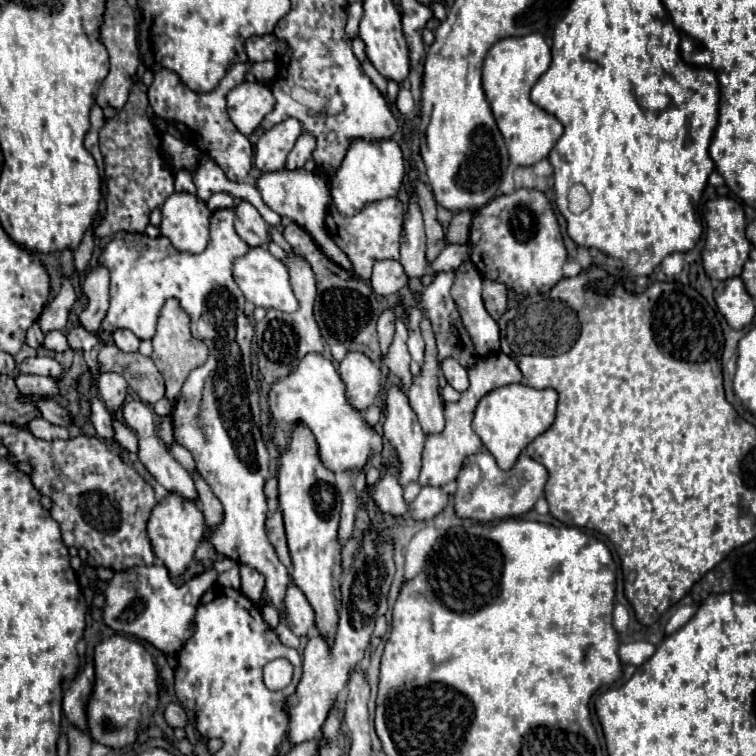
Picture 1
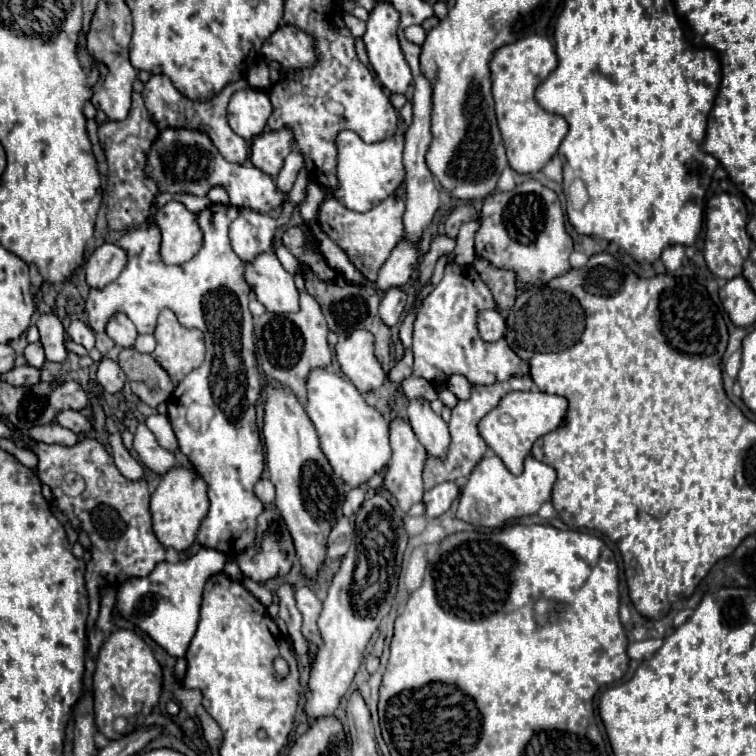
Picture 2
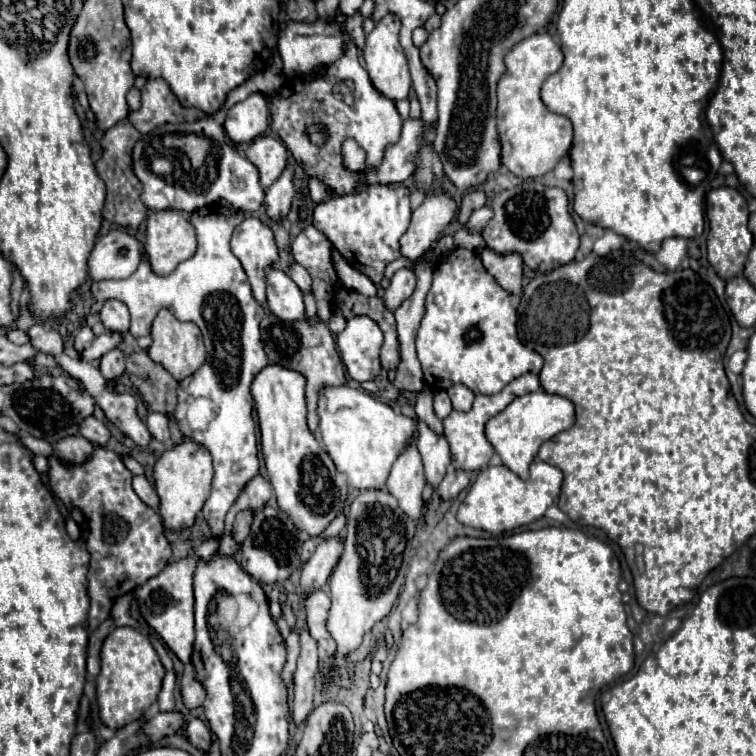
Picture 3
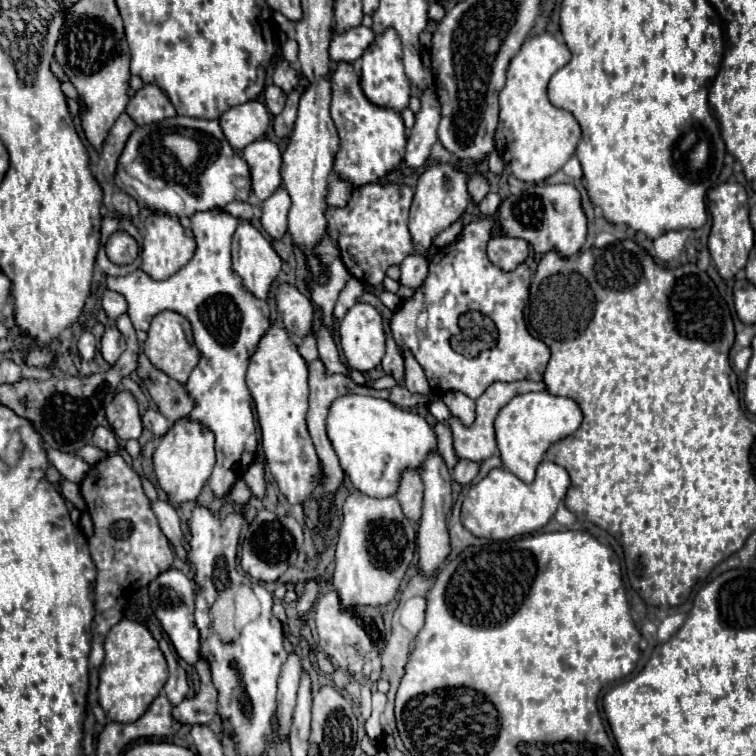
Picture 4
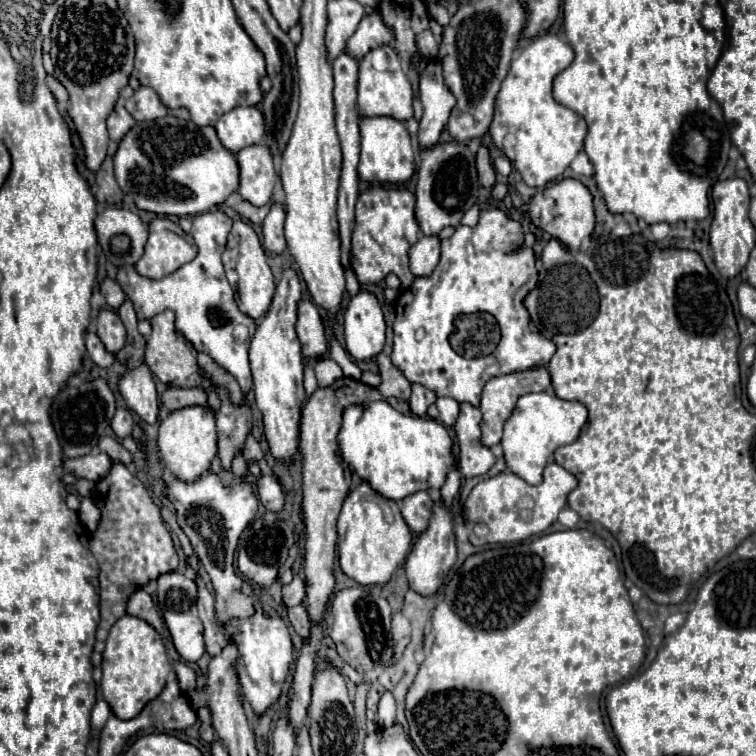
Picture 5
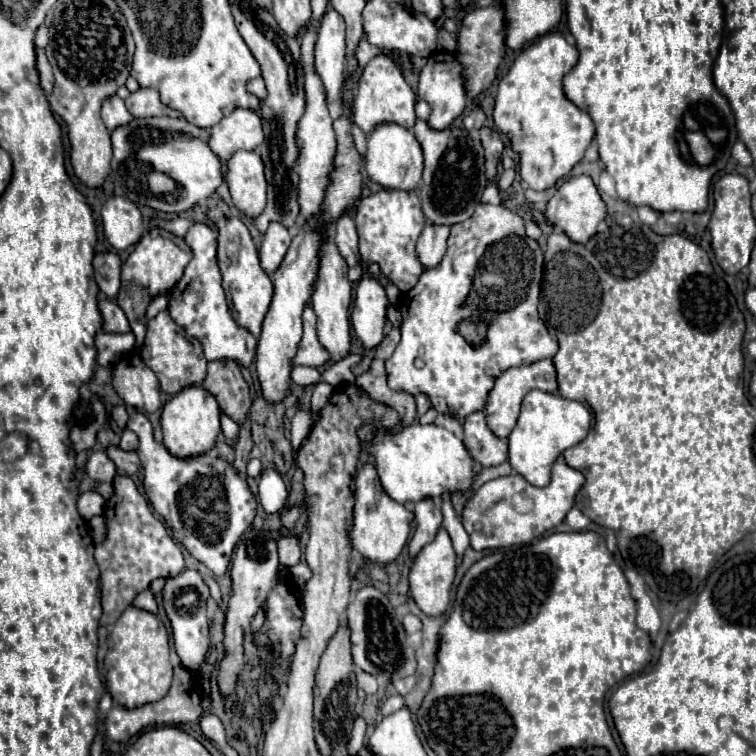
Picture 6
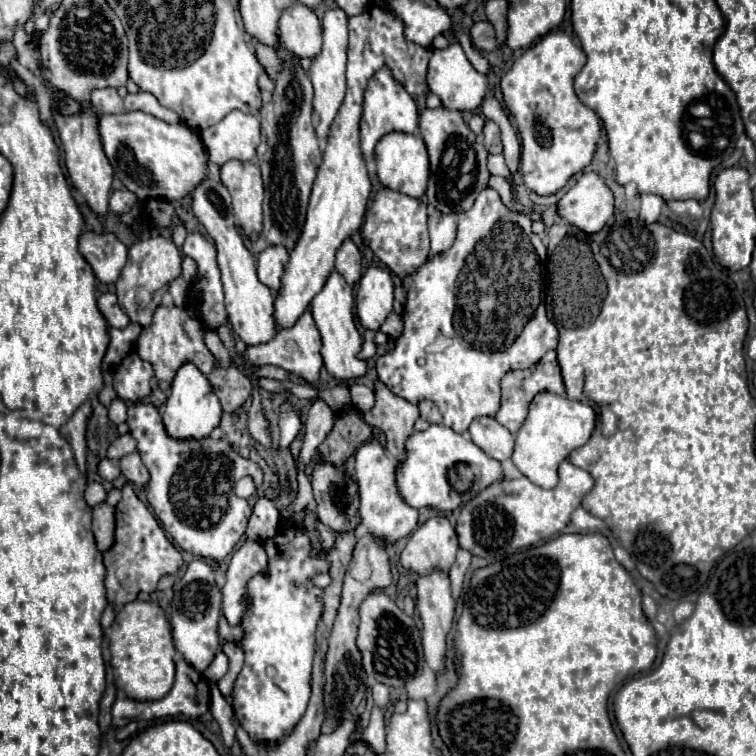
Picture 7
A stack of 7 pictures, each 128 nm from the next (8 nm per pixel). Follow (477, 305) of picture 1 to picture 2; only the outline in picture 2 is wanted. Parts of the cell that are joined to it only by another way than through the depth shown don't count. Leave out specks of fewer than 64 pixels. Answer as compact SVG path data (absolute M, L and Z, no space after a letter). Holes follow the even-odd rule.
M480 310L476 324L480 328L480 338L484 342L496 342L504 336L506 324L504 324L504 318L496 310Z

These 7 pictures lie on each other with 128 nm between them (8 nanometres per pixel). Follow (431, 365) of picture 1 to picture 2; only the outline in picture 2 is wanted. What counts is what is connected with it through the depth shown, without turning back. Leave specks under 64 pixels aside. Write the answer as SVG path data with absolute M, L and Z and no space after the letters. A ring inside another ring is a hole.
M410 400L408 420L420 444L426 448L428 456L444 456L450 444L448 426L440 414L430 408L428 400Z

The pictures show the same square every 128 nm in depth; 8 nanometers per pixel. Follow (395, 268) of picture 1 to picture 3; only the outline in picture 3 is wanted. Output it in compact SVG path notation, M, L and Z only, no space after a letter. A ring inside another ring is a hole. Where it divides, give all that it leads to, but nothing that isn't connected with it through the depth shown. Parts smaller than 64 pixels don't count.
M426 194L426 198L422 200L420 206L414 208L412 212L412 222L408 226L408 230L404 232L404 236L400 238L400 254L408 260L418 260L420 256L424 256L432 244L440 238L442 230L450 224L450 220L456 214L456 202L444 194Z

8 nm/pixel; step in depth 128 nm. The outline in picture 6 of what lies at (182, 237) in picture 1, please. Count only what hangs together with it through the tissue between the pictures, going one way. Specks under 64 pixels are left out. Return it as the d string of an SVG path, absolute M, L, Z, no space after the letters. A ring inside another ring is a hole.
M160 228L150 230L134 246L134 252L128 256L126 264L122 266L122 288L120 288L116 302L124 310L128 322L130 322L132 334L136 336L136 348L142 348L142 344L144 344L144 336L146 336L144 312L146 312L148 304L158 294L168 294L176 286L176 282L180 280L190 258L192 258L192 250L188 248L188 244L182 238L172 236L170 232L160 230Z

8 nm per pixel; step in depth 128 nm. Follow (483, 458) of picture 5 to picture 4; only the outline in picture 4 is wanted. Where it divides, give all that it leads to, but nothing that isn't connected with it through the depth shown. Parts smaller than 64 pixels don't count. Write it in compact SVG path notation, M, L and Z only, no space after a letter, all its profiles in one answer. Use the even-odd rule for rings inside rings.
M446 392L442 396L444 404L450 408L452 416L460 418L464 424L472 424L474 422L474 412L476 412L476 404L472 398L468 398L462 392ZM458 460L458 464L452 470L452 480L458 482L460 486L466 486L474 480L474 476L478 474L478 464L470 462L470 460Z

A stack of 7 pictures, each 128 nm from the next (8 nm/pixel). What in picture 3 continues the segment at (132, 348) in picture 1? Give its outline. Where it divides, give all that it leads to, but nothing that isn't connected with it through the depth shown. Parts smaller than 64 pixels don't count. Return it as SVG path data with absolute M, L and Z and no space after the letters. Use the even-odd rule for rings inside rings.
M108 300L100 312L100 320L106 326L106 330L112 332L128 332L130 328L130 312L126 308L126 304L118 302L118 300Z

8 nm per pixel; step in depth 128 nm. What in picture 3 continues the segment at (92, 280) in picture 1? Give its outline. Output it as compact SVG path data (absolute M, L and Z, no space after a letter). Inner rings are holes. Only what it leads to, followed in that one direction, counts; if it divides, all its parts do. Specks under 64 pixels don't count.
M112 230L100 236L88 260L92 280L128 278L140 264L140 252L140 242L130 234Z

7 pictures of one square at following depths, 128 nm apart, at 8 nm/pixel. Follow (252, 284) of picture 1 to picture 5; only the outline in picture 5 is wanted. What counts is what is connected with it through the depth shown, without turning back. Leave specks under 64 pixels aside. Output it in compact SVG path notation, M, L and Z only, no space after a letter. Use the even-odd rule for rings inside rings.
M310 300L298 302L298 320L296 320L296 334L302 344L302 354L310 360L328 354L328 340L322 318L318 308Z

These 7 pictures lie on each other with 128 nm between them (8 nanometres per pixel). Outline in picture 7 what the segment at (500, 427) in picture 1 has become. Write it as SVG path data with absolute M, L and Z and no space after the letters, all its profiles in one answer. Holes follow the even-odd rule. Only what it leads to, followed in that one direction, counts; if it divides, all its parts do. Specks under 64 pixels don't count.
M540 392L530 402L530 412L516 434L516 446L512 454L514 466L536 486L554 488L558 482L558 466L568 454L584 446L596 426L596 412L584 404L574 402L552 392Z

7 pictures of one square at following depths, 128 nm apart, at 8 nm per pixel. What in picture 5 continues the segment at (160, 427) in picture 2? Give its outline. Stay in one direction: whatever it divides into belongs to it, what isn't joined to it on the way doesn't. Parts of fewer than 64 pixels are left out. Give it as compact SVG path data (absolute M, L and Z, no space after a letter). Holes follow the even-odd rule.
M146 364L128 370L120 380L120 392L130 410L134 410L144 422L154 424L158 420L158 398L152 374Z

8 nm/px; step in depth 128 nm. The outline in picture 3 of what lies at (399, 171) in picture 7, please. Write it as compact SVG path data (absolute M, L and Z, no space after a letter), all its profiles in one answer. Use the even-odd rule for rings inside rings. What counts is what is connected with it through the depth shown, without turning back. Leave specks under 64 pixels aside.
M348 42L344 46L344 54L336 62L328 64L320 76L284 84L274 94L270 104L270 128L276 136L282 138L294 160L310 178L318 178L334 194L348 194L360 186L360 176L342 168L342 140L346 140L348 136L354 138L366 150L368 164L378 166L384 156L384 148L400 138L402 120L394 102L374 88L368 72L358 62L358 48ZM338 112L342 112L346 120L342 120ZM312 124L320 124L326 132L326 140L322 146L312 144L308 138L308 128Z

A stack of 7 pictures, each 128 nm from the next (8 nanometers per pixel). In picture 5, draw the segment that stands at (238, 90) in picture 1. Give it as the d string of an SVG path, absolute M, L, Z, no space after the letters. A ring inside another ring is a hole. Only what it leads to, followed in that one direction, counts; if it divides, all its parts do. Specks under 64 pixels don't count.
M238 106L216 122L220 142L236 154L244 146L258 144L264 136L264 116L256 106Z

